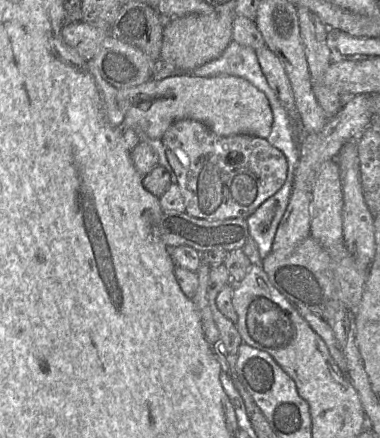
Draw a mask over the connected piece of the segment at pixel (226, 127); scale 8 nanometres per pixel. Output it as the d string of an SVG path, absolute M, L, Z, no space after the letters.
M180 74L162 80L149 81L125 89L119 89L116 102L125 117L136 121L143 133L151 139L162 139L166 130L176 121L193 119L206 124L219 136L251 135L267 139L272 130L273 112L266 95L248 80L231 75L213 77Z

